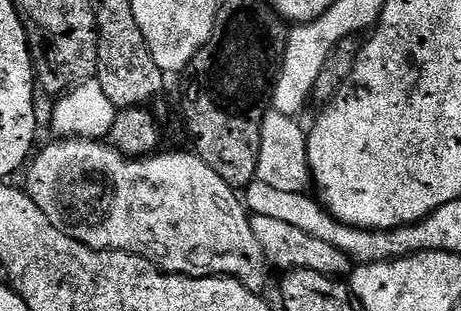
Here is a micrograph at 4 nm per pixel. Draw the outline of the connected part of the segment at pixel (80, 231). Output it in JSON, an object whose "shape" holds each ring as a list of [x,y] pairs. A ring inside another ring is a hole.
{"shape":[[[61,137],[53,142],[57,143],[47,144],[42,151],[40,148],[32,156],[31,162],[24,172],[26,175],[23,187],[24,190],[28,191],[31,201],[35,201],[35,205],[39,205],[39,209],[43,209],[43,217],[47,217],[47,221],[51,221],[51,225],[55,225],[55,229],[59,229],[59,233],[67,233],[75,241],[79,241],[96,251],[126,251],[132,255],[138,255],[151,260],[161,270],[175,275],[190,275],[196,279],[202,279],[208,275],[224,275],[227,279],[238,279],[247,289],[258,293],[264,292],[264,287],[269,283],[271,268],[265,262],[263,249],[259,249],[259,241],[255,241],[255,235],[251,233],[249,228],[250,216],[247,214],[246,205],[239,198],[238,192],[229,187],[227,181],[223,181],[223,177],[219,177],[219,173],[215,173],[215,169],[207,166],[196,153],[188,153],[189,155],[184,155],[181,151],[175,152],[174,155],[154,153],[143,159],[130,159],[120,155],[105,141]]]}

